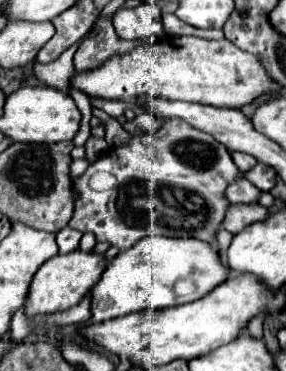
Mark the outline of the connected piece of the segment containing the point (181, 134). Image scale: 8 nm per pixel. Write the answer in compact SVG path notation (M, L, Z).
M164 120L160 130L156 134L142 134L142 136L134 136L130 140L128 146L120 146L120 148L114 148L110 150L106 156L102 156L98 162L90 164L88 170L76 180L76 188L80 192L80 198L76 200L76 208L74 208L74 216L70 220L70 228L74 230L80 230L80 232L92 232L96 236L96 242L108 242L112 246L118 246L120 250L128 250L132 248L138 240L142 240L144 236L150 236L150 234L160 234L160 236L174 236L174 238L198 238L198 240L204 240L204 242L214 242L214 236L216 236L216 230L222 228L222 220L224 220L224 212L228 208L228 200L226 200L226 184L230 184L230 180L236 180L238 178L238 168L236 164L232 162L232 156L230 152L218 144L210 134L206 132L196 132L194 128L190 128L188 124L182 124L182 120Z

